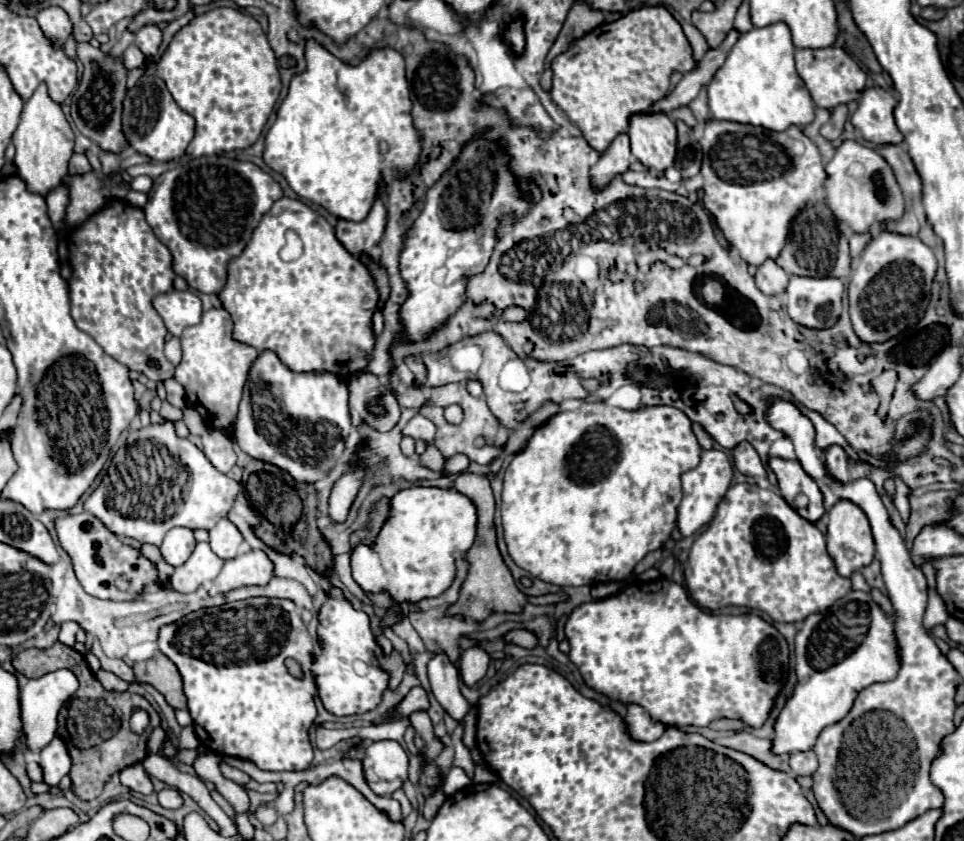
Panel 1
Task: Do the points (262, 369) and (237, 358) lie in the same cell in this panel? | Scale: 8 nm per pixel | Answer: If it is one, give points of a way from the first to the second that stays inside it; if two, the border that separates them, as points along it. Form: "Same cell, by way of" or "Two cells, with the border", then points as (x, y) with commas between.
Two cells, with the border (235, 432), (243, 389), (246, 380), (249, 378), (250, 368), (257, 361), (260, 352)

